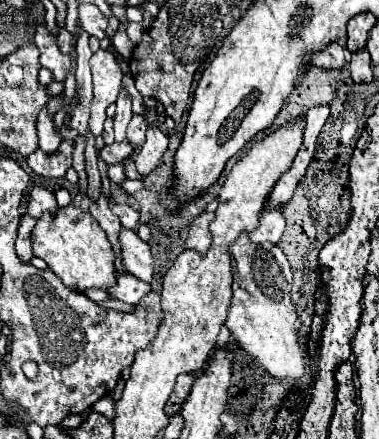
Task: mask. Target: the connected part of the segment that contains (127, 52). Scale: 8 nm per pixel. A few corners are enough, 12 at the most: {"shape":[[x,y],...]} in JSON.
{"shape":[[117,31],[113,45],[125,59],[131,59],[135,45],[125,31]]}

